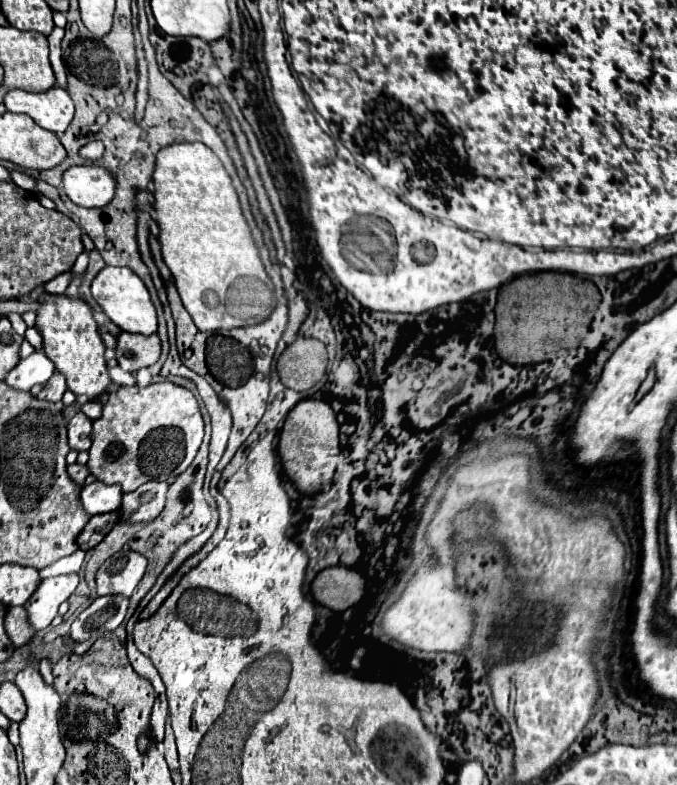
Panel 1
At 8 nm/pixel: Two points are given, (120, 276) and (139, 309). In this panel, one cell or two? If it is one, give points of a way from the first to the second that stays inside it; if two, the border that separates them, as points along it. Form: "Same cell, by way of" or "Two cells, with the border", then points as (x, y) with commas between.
Same cell, by way of (127, 293)

